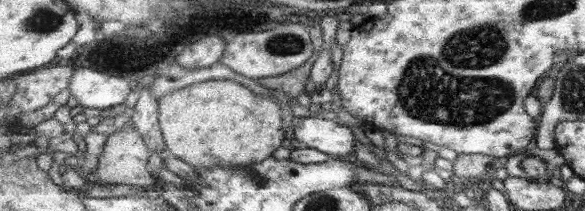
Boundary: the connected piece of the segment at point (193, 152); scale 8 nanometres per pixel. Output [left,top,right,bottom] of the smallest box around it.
[159,80,287,169]

